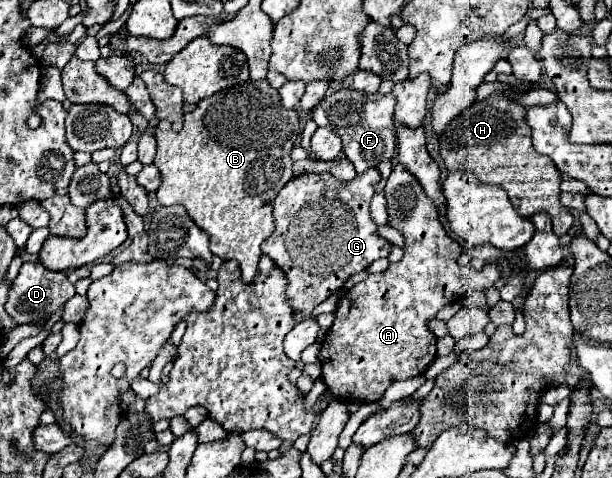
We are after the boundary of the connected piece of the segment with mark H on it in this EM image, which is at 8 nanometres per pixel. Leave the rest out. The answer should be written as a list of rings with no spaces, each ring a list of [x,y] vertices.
[[[492,94],[482,102],[470,104],[462,110],[440,134],[440,156],[446,168],[474,172],[482,184],[494,184],[508,192],[514,210],[530,218],[536,212],[546,212],[552,218],[554,234],[566,236],[574,226],[574,216],[560,204],[560,172],[554,162],[534,152],[530,142],[530,128],[524,122],[524,106],[506,96]]]

